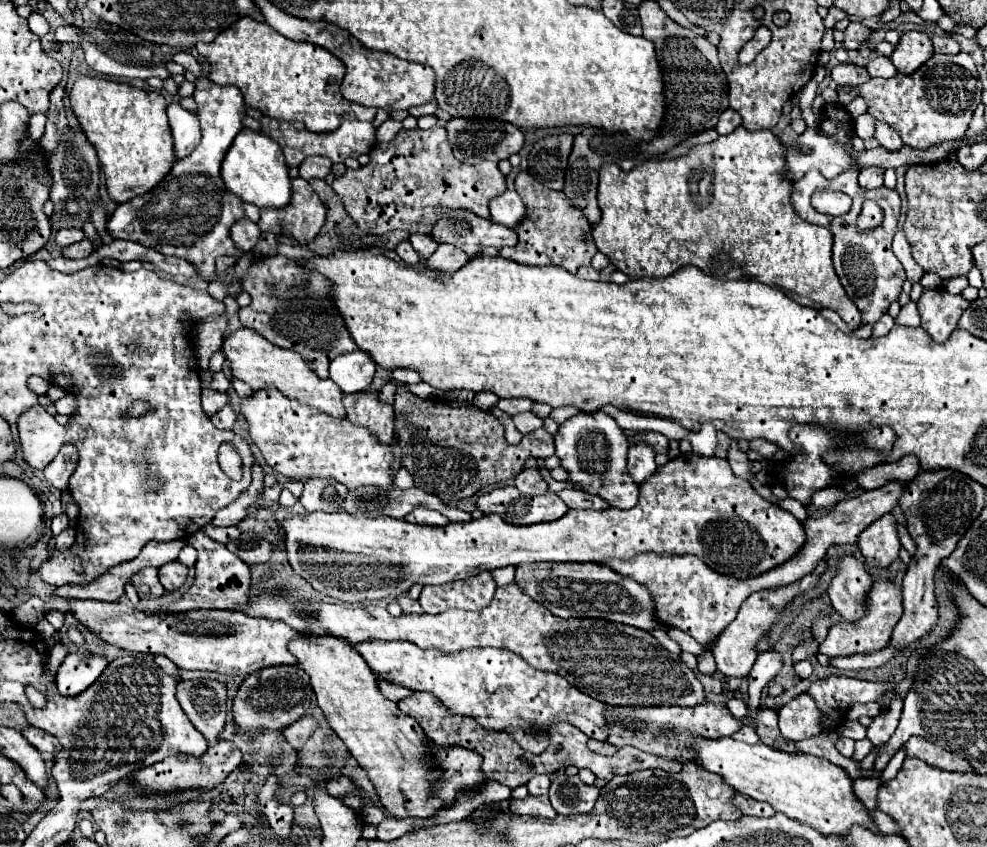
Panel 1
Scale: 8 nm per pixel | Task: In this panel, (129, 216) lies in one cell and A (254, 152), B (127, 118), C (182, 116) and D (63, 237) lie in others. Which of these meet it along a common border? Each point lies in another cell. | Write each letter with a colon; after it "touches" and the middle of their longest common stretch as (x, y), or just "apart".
A: touches (221, 164)
B: touches (151, 188)
C: touches (200, 137)
D: apart

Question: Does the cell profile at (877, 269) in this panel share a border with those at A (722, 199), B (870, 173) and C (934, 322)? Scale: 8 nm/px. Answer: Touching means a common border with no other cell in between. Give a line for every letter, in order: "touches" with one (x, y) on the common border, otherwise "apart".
A: touches (831, 252)
B: touches (865, 188)
C: apart

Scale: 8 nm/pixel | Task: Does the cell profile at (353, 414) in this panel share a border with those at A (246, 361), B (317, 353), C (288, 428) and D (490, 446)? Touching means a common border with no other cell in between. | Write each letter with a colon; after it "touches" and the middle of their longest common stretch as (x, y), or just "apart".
A: touches (344, 406)
B: apart
C: touches (368, 431)
D: touches (394, 419)

